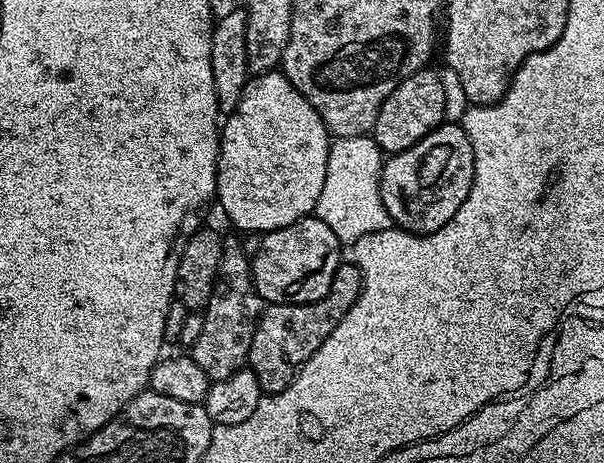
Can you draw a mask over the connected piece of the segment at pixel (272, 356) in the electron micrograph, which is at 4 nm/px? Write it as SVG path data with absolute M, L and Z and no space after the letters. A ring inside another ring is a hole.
M341 261L334 272L330 292L322 300L306 304L268 304L261 309L260 319L256 321L254 340L250 340L250 352L246 363L247 369L258 376L258 384L265 395L277 394L288 387L304 363L318 352L320 345L334 332L334 328L350 312L354 300L360 295L360 270L355 261Z

